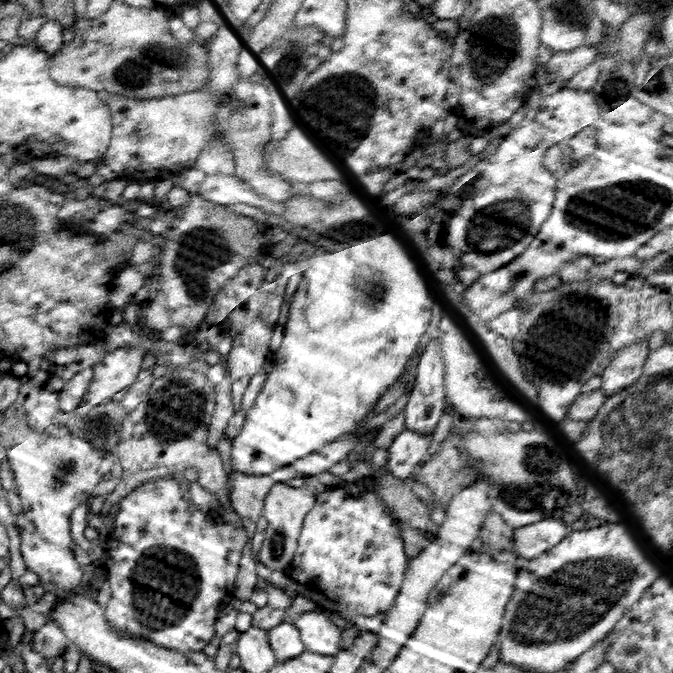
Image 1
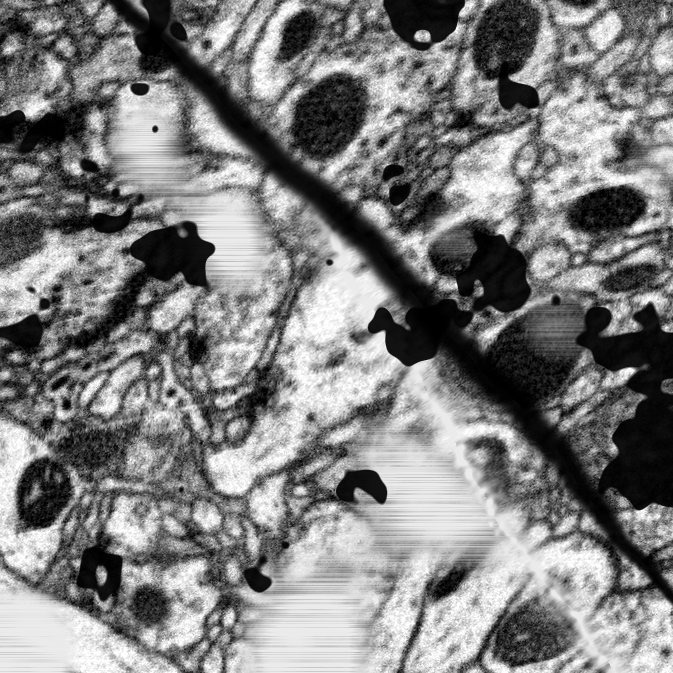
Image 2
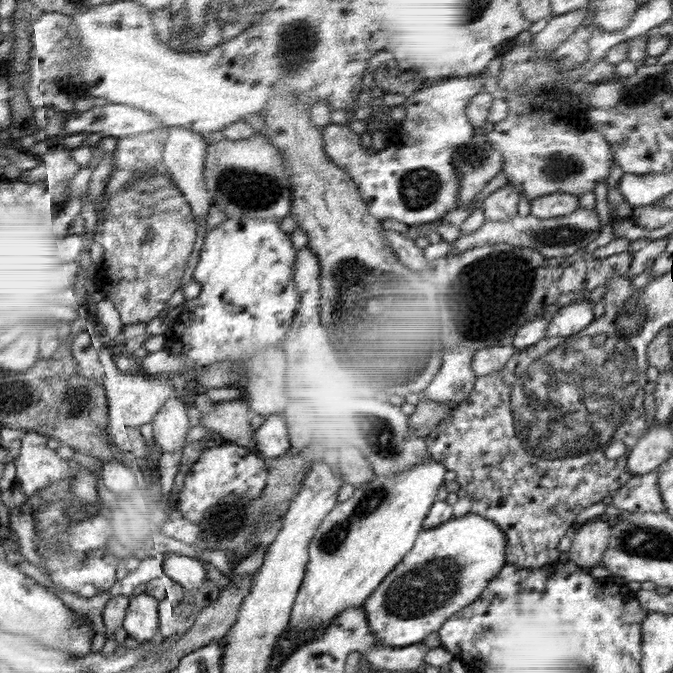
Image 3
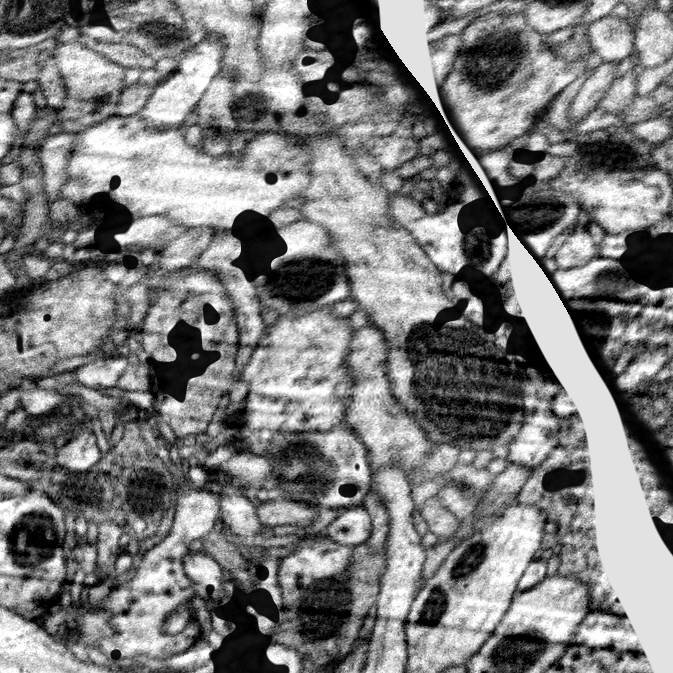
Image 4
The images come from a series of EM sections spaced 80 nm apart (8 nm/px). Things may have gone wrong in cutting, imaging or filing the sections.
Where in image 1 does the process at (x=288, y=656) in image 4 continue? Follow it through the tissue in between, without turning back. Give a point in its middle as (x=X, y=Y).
(x=321, y=635)

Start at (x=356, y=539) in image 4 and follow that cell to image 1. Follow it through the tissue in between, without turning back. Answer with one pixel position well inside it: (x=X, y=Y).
(x=410, y=449)

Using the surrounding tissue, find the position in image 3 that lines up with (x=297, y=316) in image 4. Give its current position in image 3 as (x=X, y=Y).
(x=242, y=228)

